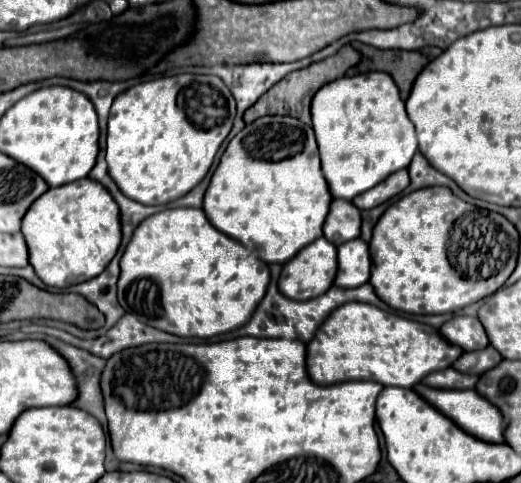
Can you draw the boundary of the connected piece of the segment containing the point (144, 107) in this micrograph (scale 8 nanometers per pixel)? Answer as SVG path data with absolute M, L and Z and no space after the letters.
M177 74L165 76L151 82L141 82L125 92L121 92L109 114L107 130L107 164L109 174L117 182L123 194L129 194L135 202L145 202L153 206L169 204L189 190L193 190L209 172L213 158L231 132L235 118L233 94L217 76L203 74Z

